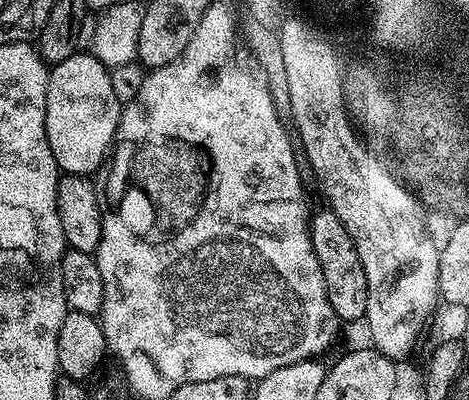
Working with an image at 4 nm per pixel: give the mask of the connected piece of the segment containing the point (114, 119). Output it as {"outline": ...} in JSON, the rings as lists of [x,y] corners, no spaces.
{"outline":[[[75,51],[74,55],[64,58],[64,62],[49,69],[44,126],[48,134],[48,146],[52,146],[52,158],[56,158],[59,173],[90,178],[101,164],[103,167],[117,137],[123,107],[116,98],[116,90],[112,90],[110,68],[100,63],[89,51]]]}

